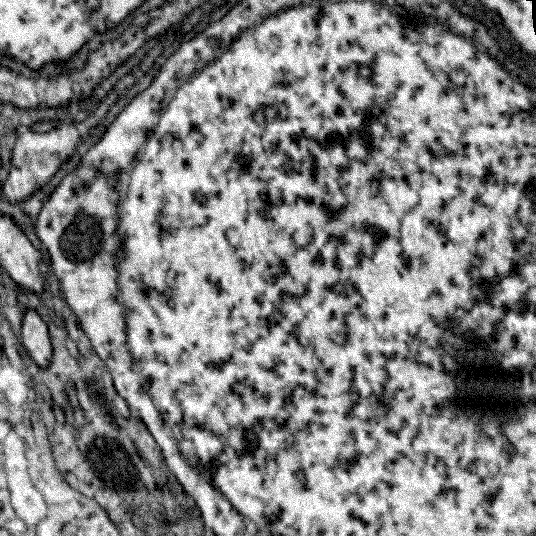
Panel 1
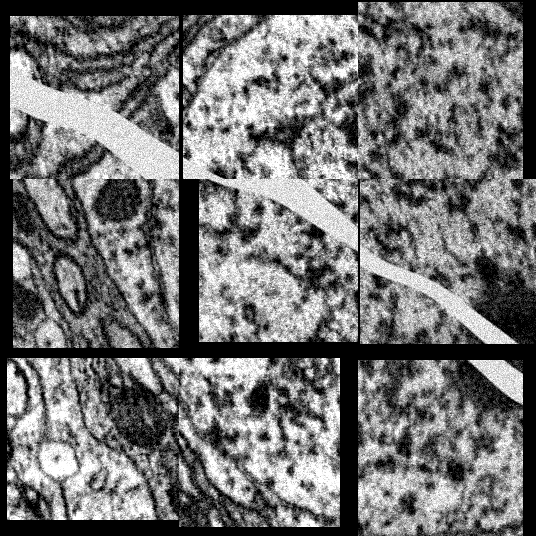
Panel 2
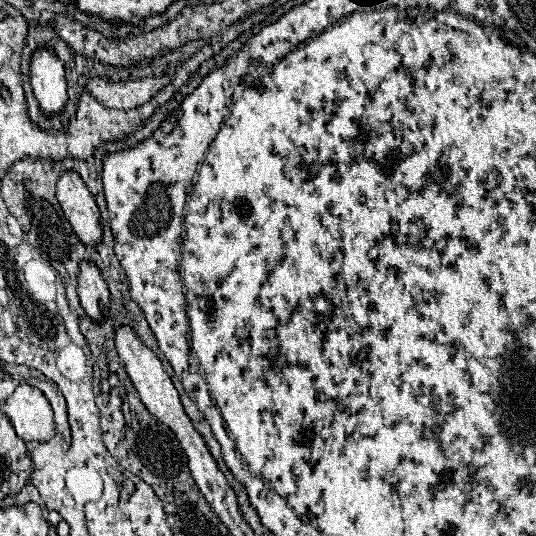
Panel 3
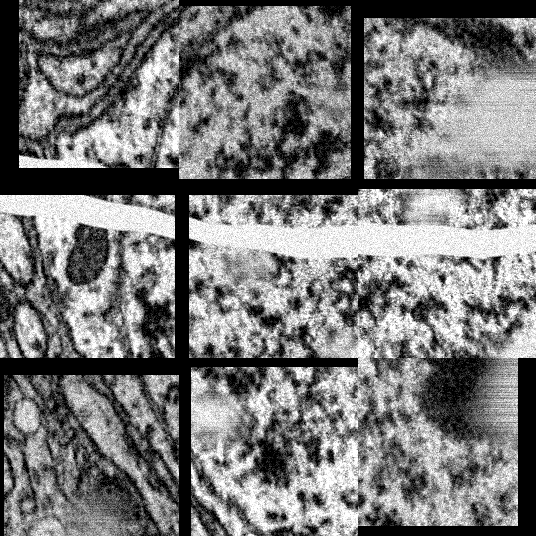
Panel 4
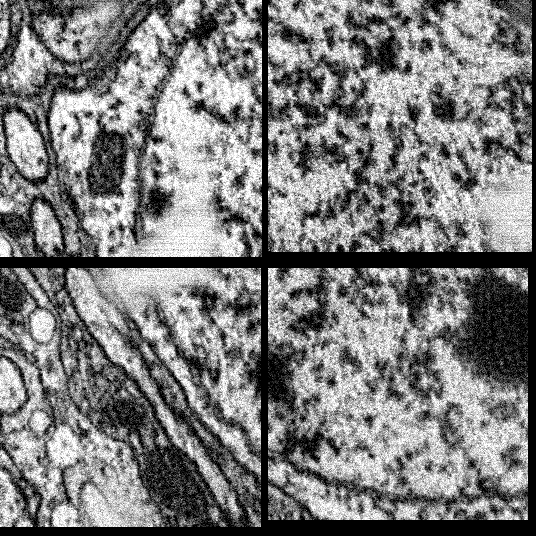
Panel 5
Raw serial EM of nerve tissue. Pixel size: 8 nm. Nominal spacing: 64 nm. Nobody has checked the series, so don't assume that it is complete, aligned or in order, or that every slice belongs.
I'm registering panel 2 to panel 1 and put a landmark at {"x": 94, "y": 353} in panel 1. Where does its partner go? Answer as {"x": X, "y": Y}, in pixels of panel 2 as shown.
{"x": 130, "y": 313}

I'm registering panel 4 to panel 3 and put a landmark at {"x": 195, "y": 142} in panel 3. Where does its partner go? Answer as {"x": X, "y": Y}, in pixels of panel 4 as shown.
{"x": 152, "y": 122}

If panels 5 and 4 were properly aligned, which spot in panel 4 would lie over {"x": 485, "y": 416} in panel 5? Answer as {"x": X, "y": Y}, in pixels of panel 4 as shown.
{"x": 452, "y": 473}

